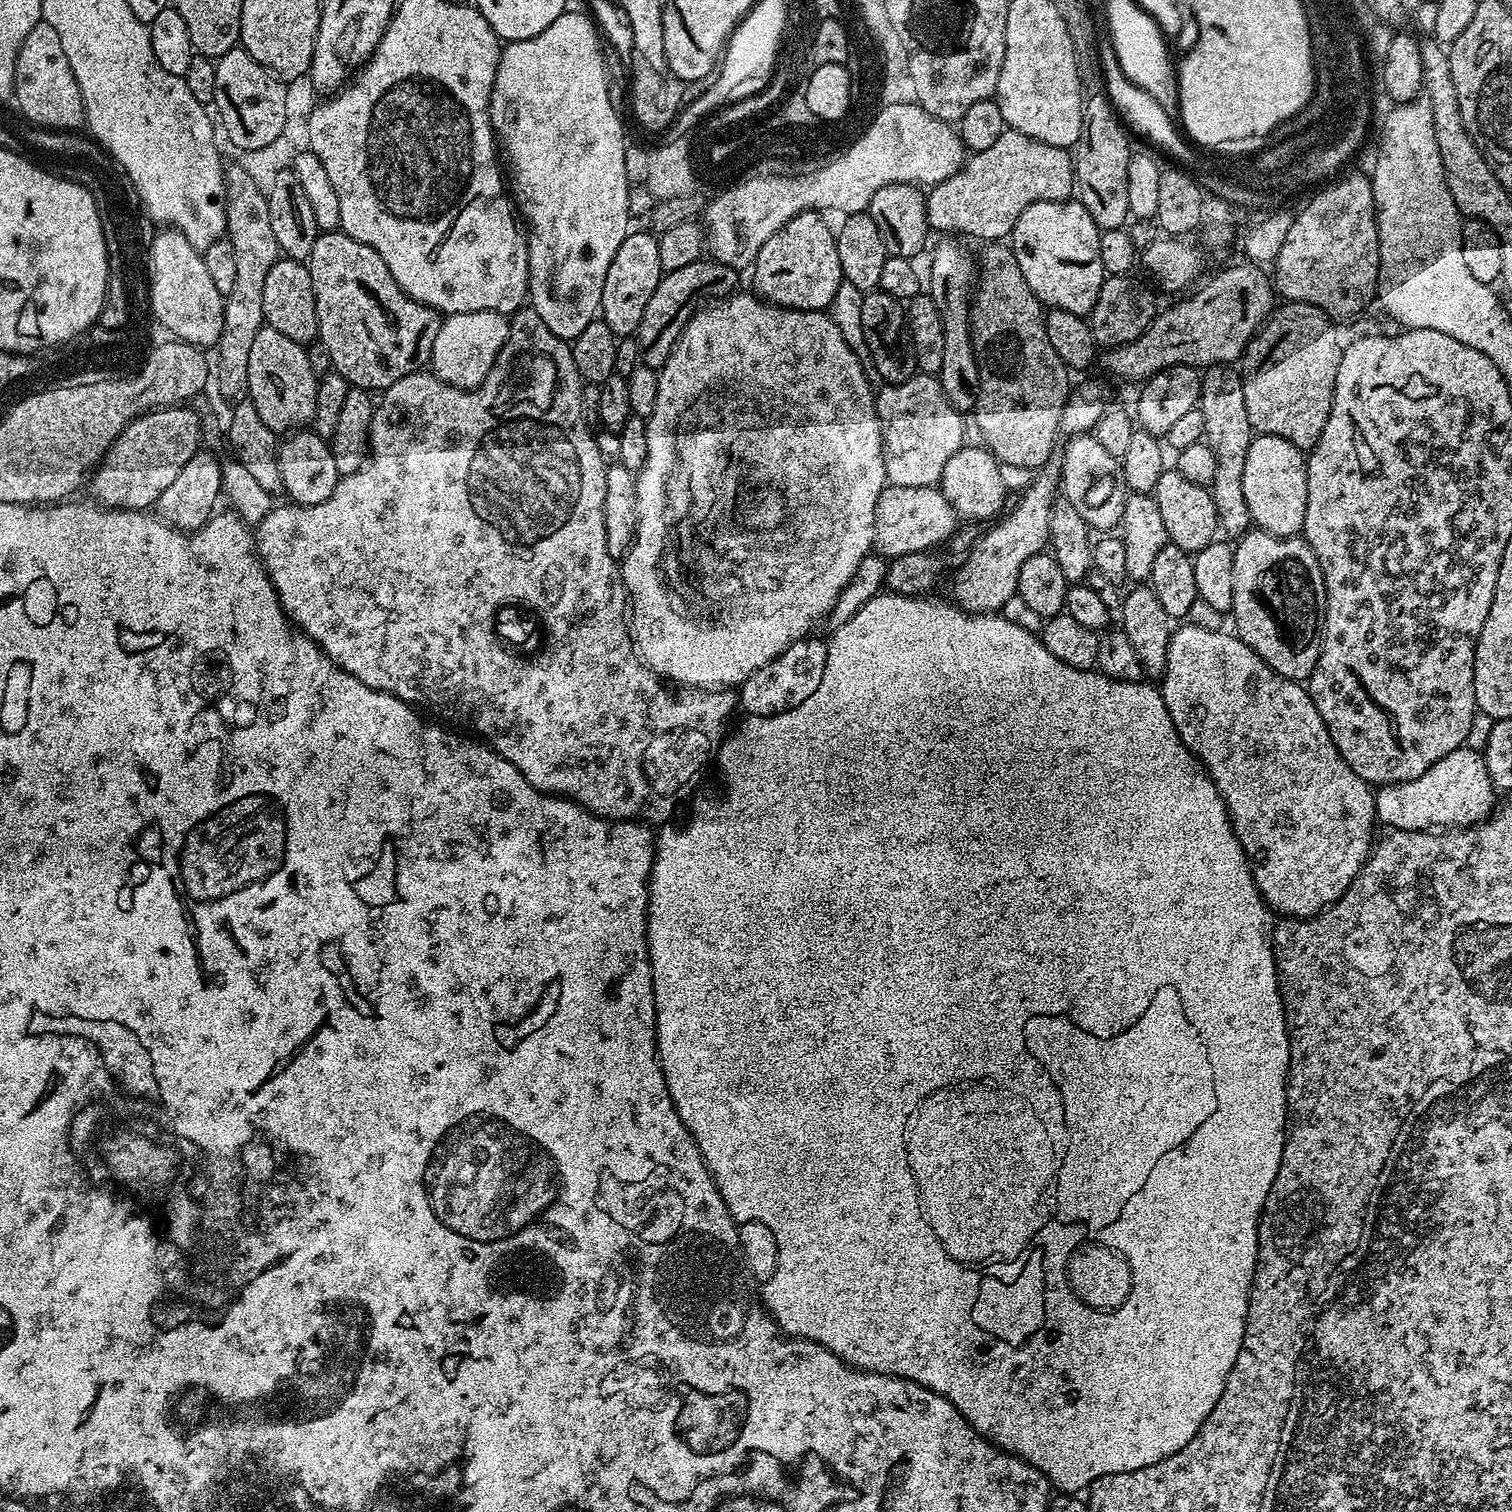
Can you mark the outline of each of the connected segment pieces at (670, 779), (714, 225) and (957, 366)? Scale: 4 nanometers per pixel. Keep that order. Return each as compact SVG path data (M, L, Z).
M672 724L672 728L648 728L648 736L644 736L644 744L640 744L640 780L644 780L644 788L648 788L648 796L644 796L644 804L640 804L640 812L628 812L629 820L661 825L671 819L675 806L680 798L687 796L697 775L703 773L702 762L710 762L719 751L726 732L704 732L700 724Z
M895 107L894 110L884 112L884 115L879 119L875 127L871 128L860 143L856 144L855 148L849 152L847 159L840 160L837 164L832 164L829 169L824 169L823 172L817 172L817 176L804 177L803 180L799 178L783 178L783 179L765 179L765 180L751 180L751 183L746 183L743 187L736 188L736 191L728 193L728 195L715 199L713 204L708 204L705 207L703 223L706 225L706 248L710 253L711 259L716 260L720 264L725 264L737 270L751 269L756 262L756 255L758 250L762 250L762 246L766 246L766 242L770 238L774 238L774 234L778 230L782 230L782 226L786 226L786 222L790 222L790 218L794 218L803 212L811 212L813 210L825 210L824 208L833 208L839 214L851 214L854 212L863 212L868 207L868 203L872 201L874 194L878 194L878 190L882 190L882 186L890 186L891 184L915 184L917 186L931 186L942 182L946 178L950 178L950 174L954 174L958 169L964 167L966 159L966 149L960 140L959 131L949 121L939 120L930 115L926 109L919 112L916 108L909 107Z
M940 238L937 240L940 241L937 242L936 249L932 252L932 289L930 289L930 295L940 311L942 330L944 331L942 366L938 373L938 379L952 407L956 408L961 414L968 414L976 407L976 399L980 389L980 367L976 361L974 346L972 345L972 298L978 279L978 260L975 255L971 256L968 253L966 245L959 244L959 242L964 243L959 239Z

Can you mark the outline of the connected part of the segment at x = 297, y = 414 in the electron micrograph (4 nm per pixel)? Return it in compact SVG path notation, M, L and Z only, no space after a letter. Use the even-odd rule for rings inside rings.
M267 326L258 330L254 346L250 346L247 399L251 400L258 418L277 434L288 434L303 429L318 416L316 386L318 376L311 369L308 349L286 335Z

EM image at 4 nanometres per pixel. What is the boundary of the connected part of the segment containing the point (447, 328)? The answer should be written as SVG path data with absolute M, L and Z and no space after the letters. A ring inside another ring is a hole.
M498 311L449 313L440 323L430 361L433 373L455 388L476 388L488 377L509 337L509 317Z

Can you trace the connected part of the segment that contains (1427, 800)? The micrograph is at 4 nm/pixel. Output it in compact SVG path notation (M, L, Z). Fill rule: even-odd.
M1467 746L1455 748L1446 758L1438 758L1426 774L1401 784L1386 784L1375 789L1376 819L1381 825L1389 824L1389 829L1397 832L1422 832L1428 829L1436 830L1467 830L1473 824L1487 820L1497 807L1497 793L1492 787L1492 779L1486 770L1483 755Z

